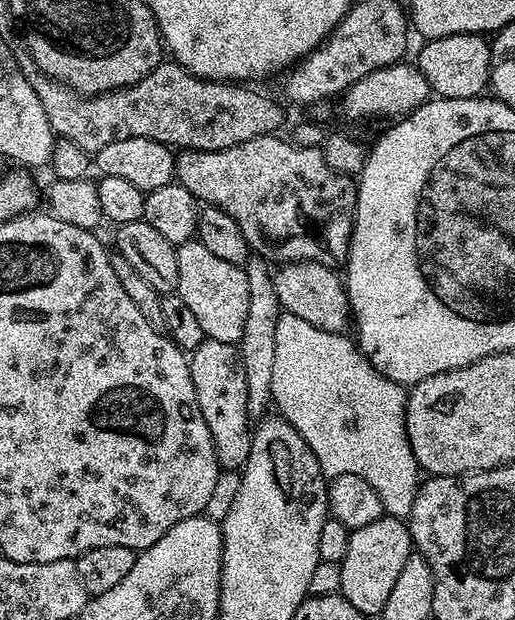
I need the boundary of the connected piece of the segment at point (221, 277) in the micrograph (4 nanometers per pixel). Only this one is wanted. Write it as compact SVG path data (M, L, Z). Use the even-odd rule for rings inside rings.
M196 240L181 243L177 252L176 293L180 300L184 300L188 309L196 315L196 321L205 337L236 344L244 336L244 319L248 317L248 276L245 269L236 264L228 264L228 260L219 260Z

